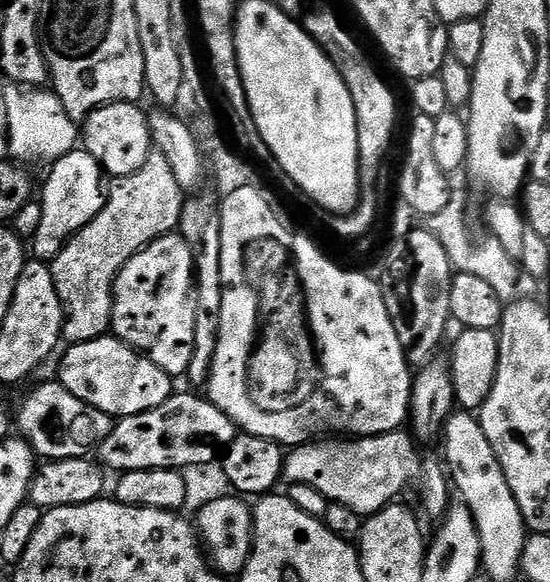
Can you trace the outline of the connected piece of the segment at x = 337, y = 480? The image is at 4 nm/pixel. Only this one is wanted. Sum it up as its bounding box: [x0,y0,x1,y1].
[283,429,449,521]

